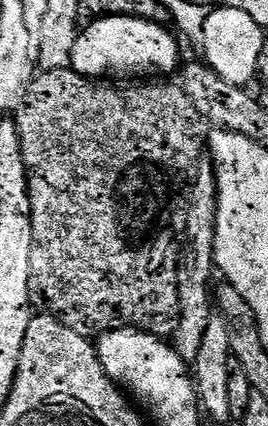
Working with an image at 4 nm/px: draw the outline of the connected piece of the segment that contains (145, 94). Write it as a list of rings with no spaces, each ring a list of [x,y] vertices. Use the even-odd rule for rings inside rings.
[[[68,66],[68,67],[66,67],[66,68],[61,68],[61,69],[55,69],[55,70],[49,70],[49,71],[48,71],[48,72],[44,72],[44,71],[40,71],[40,72],[39,72],[39,73],[38,73],[38,75],[36,75],[36,76],[35,76],[35,77],[34,77],[34,79],[33,79],[33,81],[32,81],[32,82],[31,82],[31,84],[30,84],[30,85],[28,85],[28,87],[27,87],[27,92],[26,92],[26,93],[25,93],[25,94],[24,94],[24,98],[23,98],[23,103],[22,103],[22,104],[21,104],[21,105],[20,105],[20,107],[19,107],[19,108],[18,108],[18,111],[17,111],[17,123],[18,123],[18,125],[19,125],[19,137],[20,137],[20,138],[21,138],[21,148],[22,148],[22,150],[23,150],[23,157],[24,157],[24,158],[25,158],[25,166],[26,166],[26,167],[27,167],[27,189],[28,189],[28,190],[29,190],[29,198],[30,198],[30,199],[31,199],[31,294],[32,294],[32,297],[34,297],[34,299],[35,299],[35,300],[36,300],[36,301],[37,301],[37,304],[38,304],[38,307],[39,307],[39,304],[40,304],[40,306],[41,306],[41,307],[43,307],[43,308],[40,308],[40,309],[42,309],[42,311],[43,311],[43,312],[44,312],[44,313],[46,313],[46,315],[48,315],[48,316],[54,316],[54,317],[55,317],[55,319],[57,319],[57,320],[59,320],[59,321],[61,321],[61,323],[62,323],[62,324],[64,324],[64,325],[65,325],[65,326],[69,326],[69,327],[70,327],[70,328],[72,328],[72,330],[74,330],[74,332],[76,332],[76,333],[77,333],[77,334],[81,334],[81,335],[82,335],[82,336],[86,336],[86,337],[88,337],[88,338],[95,338],[95,337],[98,337],[98,336],[99,336],[99,335],[100,335],[100,334],[102,334],[102,333],[104,333],[104,332],[109,332],[109,331],[111,331],[111,329],[113,329],[113,328],[125,328],[125,327],[128,327],[128,328],[139,328],[139,329],[140,329],[140,330],[141,330],[141,331],[143,331],[143,332],[151,332],[151,333],[152,333],[152,334],[153,334],[153,335],[154,335],[154,336],[157,336],[157,337],[160,337],[160,338],[171,338],[171,337],[174,337],[174,335],[175,335],[175,331],[176,331],[176,330],[177,330],[177,326],[178,326],[178,325],[179,325],[179,265],[180,265],[180,263],[181,263],[181,257],[182,257],[182,255],[183,255],[183,253],[184,253],[184,251],[185,251],[185,241],[186,241],[186,240],[187,240],[187,223],[188,223],[188,222],[189,222],[189,198],[190,198],[190,197],[191,197],[191,182],[192,182],[192,179],[193,179],[193,177],[194,177],[194,175],[195,175],[195,169],[196,169],[196,168],[198,168],[198,166],[199,166],[199,161],[200,161],[200,160],[202,160],[202,159],[204,159],[204,156],[205,156],[205,132],[204,132],[204,136],[203,136],[203,128],[204,128],[204,129],[205,129],[205,121],[204,121],[204,118],[203,118],[203,115],[201,115],[201,113],[199,113],[199,111],[198,111],[198,110],[197,110],[197,106],[193,106],[193,102],[189,102],[189,98],[188,98],[188,97],[187,97],[187,95],[186,95],[186,94],[185,94],[185,90],[184,90],[184,89],[183,89],[183,88],[182,88],[182,86],[180,86],[180,85],[179,85],[179,84],[178,84],[178,83],[175,83],[175,84],[147,84],[147,83],[151,83],[151,82],[143,82],[143,83],[140,83],[140,84],[143,84],[143,85],[141,85],[141,86],[140,86],[140,88],[123,88],[123,89],[119,89],[119,88],[110,88],[110,86],[109,86],[109,85],[107,85],[107,84],[103,84],[103,83],[107,83],[107,82],[100,82],[100,81],[99,81],[99,80],[98,80],[98,79],[95,79],[95,78],[92,78],[92,77],[90,77],[90,76],[83,76],[83,75],[82,75],[82,74],[81,74],[81,73],[80,73],[80,72],[77,72],[77,71],[75,71],[75,69],[74,69],[74,68],[72,68],[72,67],[70,67],[70,66]]]

